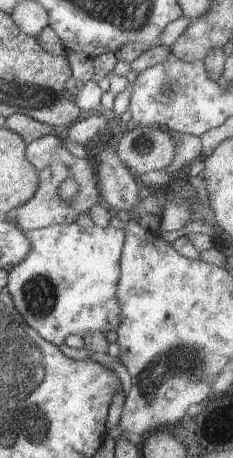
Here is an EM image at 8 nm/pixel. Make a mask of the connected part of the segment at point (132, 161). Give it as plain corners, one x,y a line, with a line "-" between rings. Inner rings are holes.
130,125
123,130
123,137
115,150
137,176
165,170
174,159
175,146
170,131
157,126

